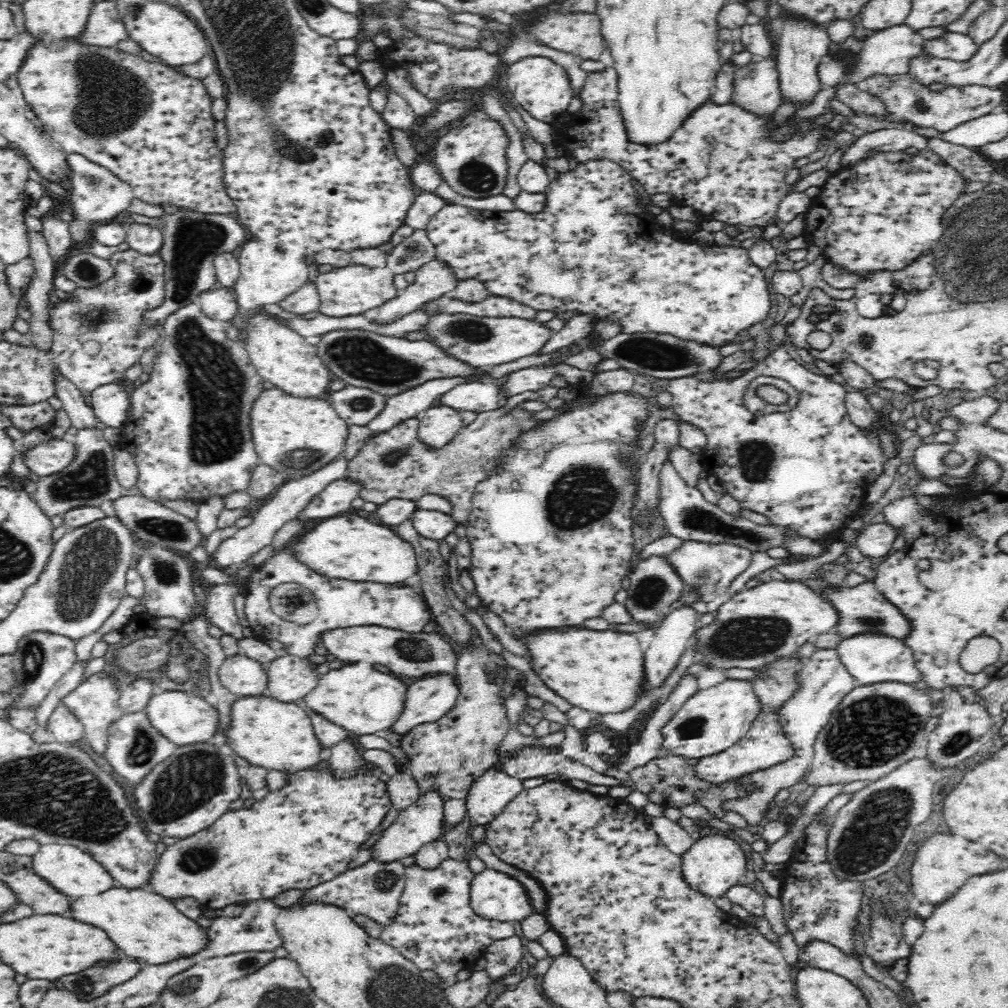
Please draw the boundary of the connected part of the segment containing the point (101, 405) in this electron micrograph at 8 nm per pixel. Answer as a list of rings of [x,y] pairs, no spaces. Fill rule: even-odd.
[[[121,382],[104,384],[91,394],[94,415],[100,425],[124,427],[131,417],[131,395]]]

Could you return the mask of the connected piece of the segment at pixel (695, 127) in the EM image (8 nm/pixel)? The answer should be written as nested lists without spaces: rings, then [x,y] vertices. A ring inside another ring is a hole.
[[[604,68],[602,72],[587,74],[586,80],[590,80],[590,84],[584,84],[574,96],[582,102],[582,110],[576,113],[564,112],[560,115],[557,119],[560,123],[554,127],[553,142],[564,150],[566,156],[574,158],[578,164],[603,159],[618,164],[626,175],[630,175],[636,184],[644,188],[648,195],[670,194],[674,205],[694,208],[698,214],[702,214],[702,220],[706,221],[719,220],[725,224],[738,224],[750,228],[760,226],[762,229],[768,226],[770,218],[776,214],[780,201],[791,193],[791,185],[786,181],[786,175],[794,169],[794,162],[802,157],[808,158],[818,151],[818,146],[825,140],[828,124],[838,114],[834,112],[834,109],[825,108],[819,115],[809,119],[797,114],[797,117],[791,117],[791,119],[789,117],[782,124],[776,124],[772,122],[772,114],[760,115],[738,103],[718,104],[710,100],[693,110],[665,141],[642,144],[632,141],[626,131],[626,121],[624,121],[619,101],[618,70]],[[788,122],[793,122],[791,124],[793,133],[781,141],[770,137],[774,134],[774,130]]]

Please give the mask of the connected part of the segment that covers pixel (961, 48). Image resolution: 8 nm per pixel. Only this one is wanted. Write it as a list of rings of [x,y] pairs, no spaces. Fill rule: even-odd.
[[[946,31],[938,38],[924,40],[924,53],[930,57],[966,62],[976,54],[979,45],[968,35]]]

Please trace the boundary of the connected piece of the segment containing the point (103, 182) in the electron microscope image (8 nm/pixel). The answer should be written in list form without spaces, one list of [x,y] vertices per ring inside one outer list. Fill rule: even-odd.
[[[66,153],[66,165],[69,168],[66,188],[70,190],[68,202],[72,208],[73,217],[67,223],[68,232],[75,246],[86,246],[93,242],[94,228],[110,223],[118,214],[126,210],[135,199],[132,187],[120,180],[111,170],[99,166],[85,158],[82,154]]]

